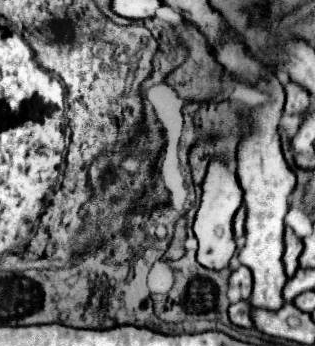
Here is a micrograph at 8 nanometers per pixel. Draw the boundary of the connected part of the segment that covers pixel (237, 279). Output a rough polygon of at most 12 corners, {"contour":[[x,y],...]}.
{"contour":[[245,265],[231,273],[229,285],[245,301],[251,297],[251,271]]}

